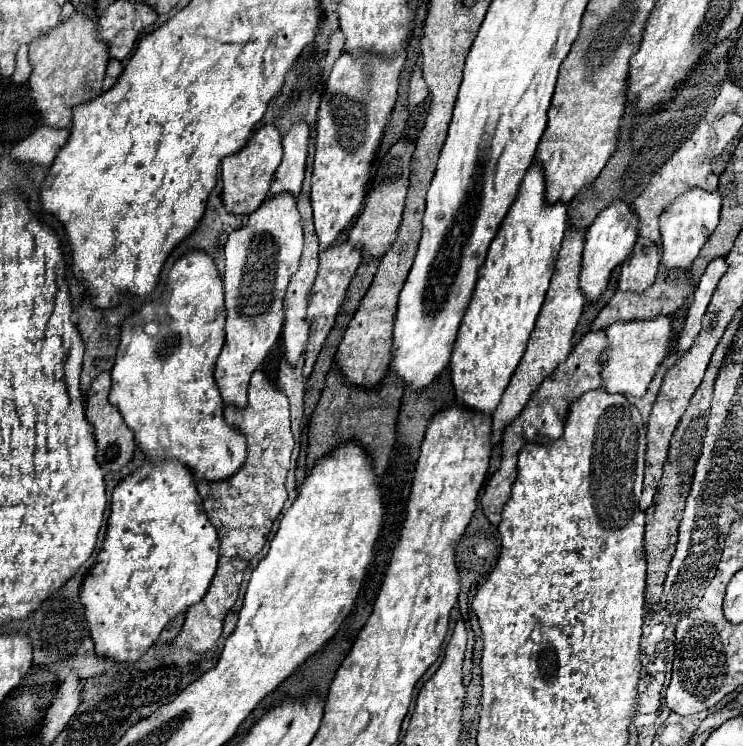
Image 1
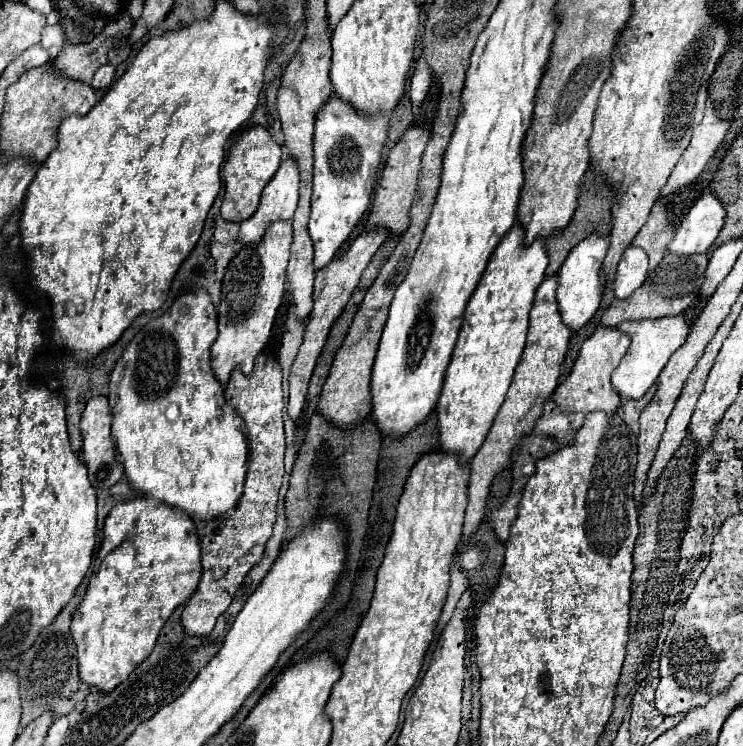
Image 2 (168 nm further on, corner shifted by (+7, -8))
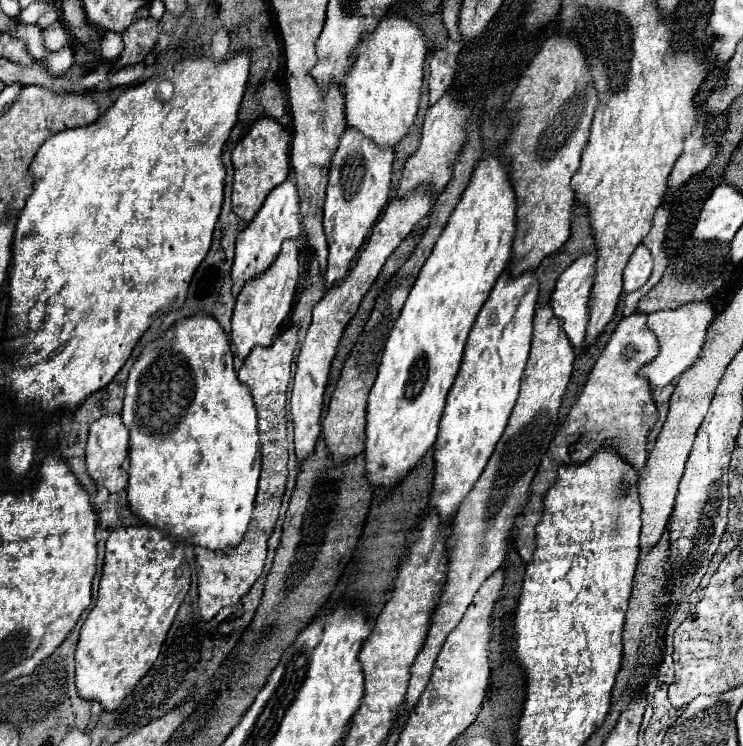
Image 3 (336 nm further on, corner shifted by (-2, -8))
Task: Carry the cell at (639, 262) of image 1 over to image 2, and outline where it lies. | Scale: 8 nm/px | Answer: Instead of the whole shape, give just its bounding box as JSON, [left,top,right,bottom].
[613,246,647,300]

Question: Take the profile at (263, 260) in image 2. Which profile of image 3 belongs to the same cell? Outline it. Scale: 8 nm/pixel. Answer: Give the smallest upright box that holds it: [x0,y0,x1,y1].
[232,240,298,358]

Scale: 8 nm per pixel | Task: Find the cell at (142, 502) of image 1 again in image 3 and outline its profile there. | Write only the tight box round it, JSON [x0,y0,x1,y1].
[76,526,190,712]

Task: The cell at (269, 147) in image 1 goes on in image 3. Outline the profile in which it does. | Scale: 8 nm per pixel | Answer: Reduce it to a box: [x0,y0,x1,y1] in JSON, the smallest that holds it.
[232,116,290,222]

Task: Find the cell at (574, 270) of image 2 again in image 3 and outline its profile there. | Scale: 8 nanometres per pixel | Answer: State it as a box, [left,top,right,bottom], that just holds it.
[550,254,596,348]

